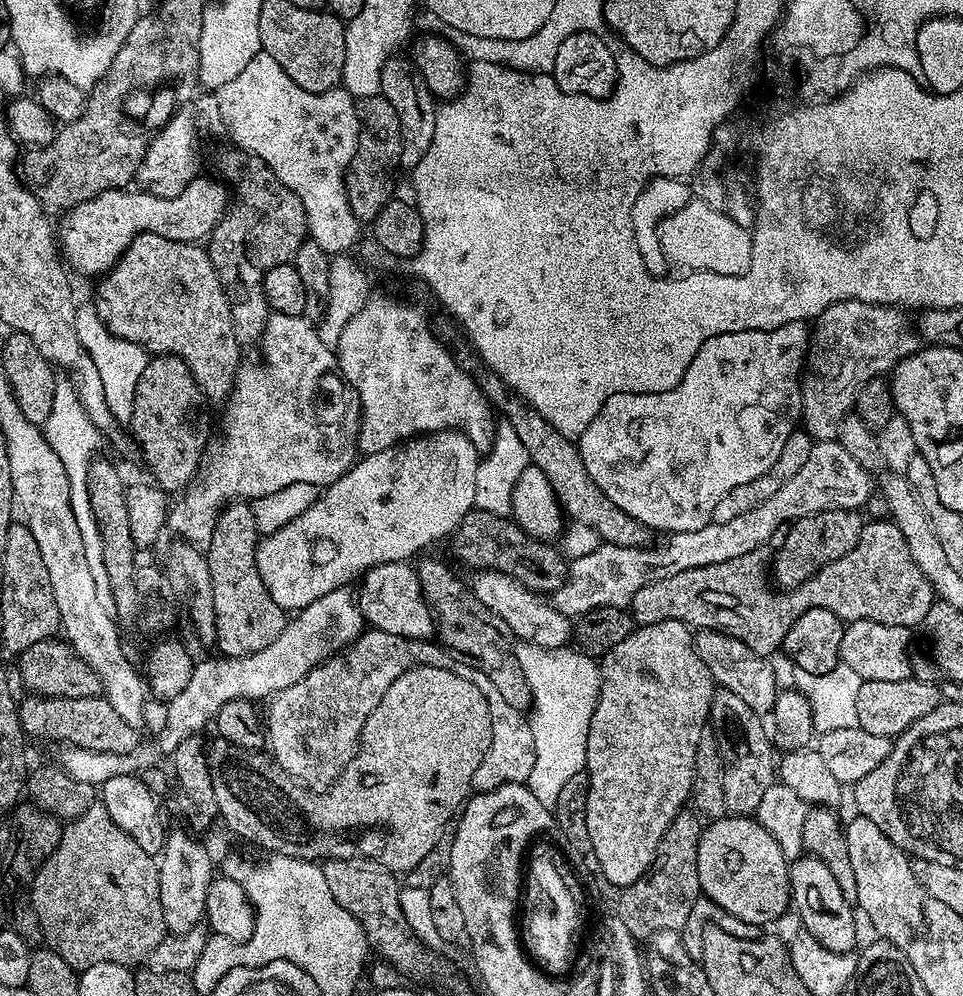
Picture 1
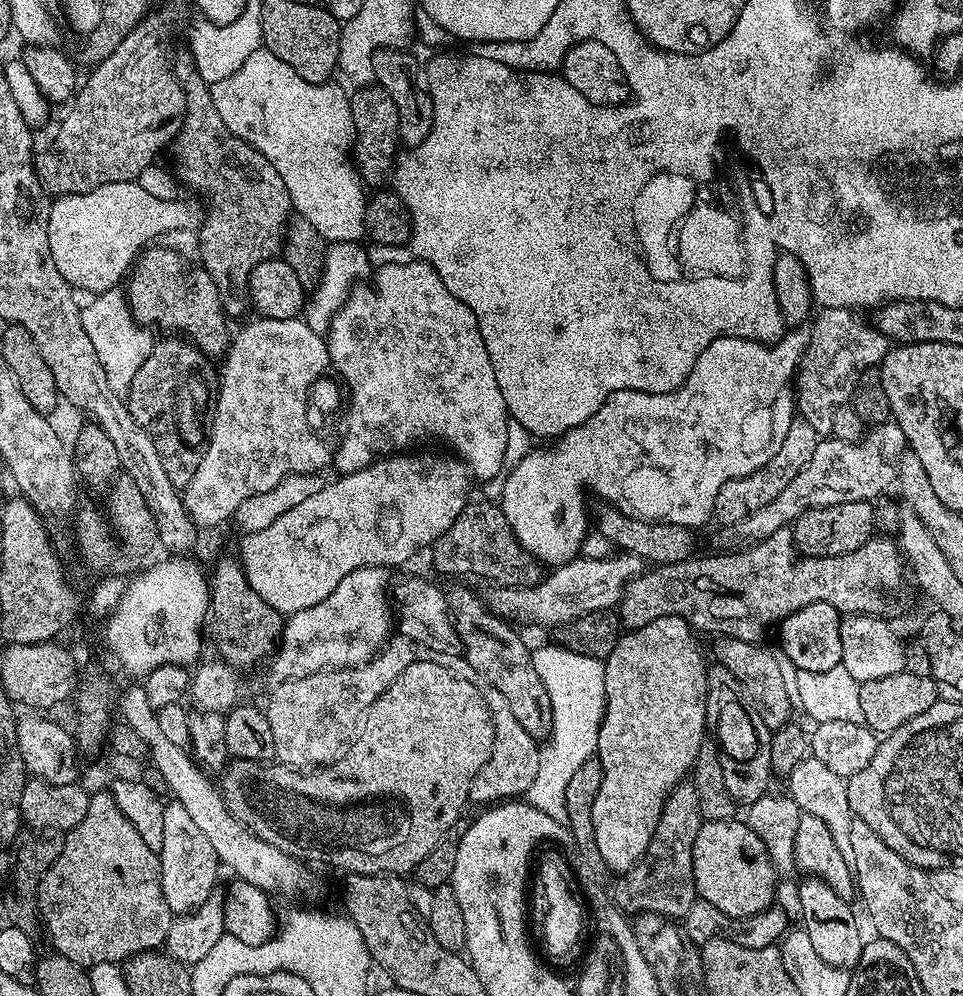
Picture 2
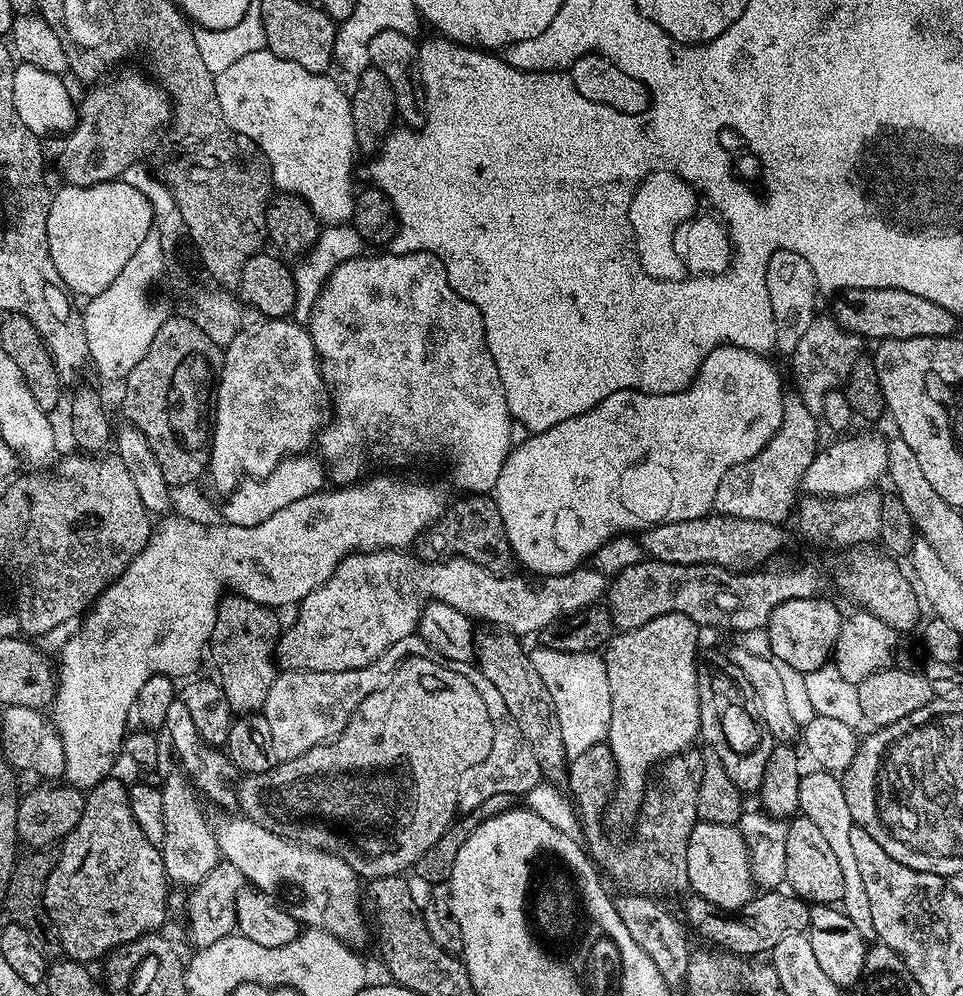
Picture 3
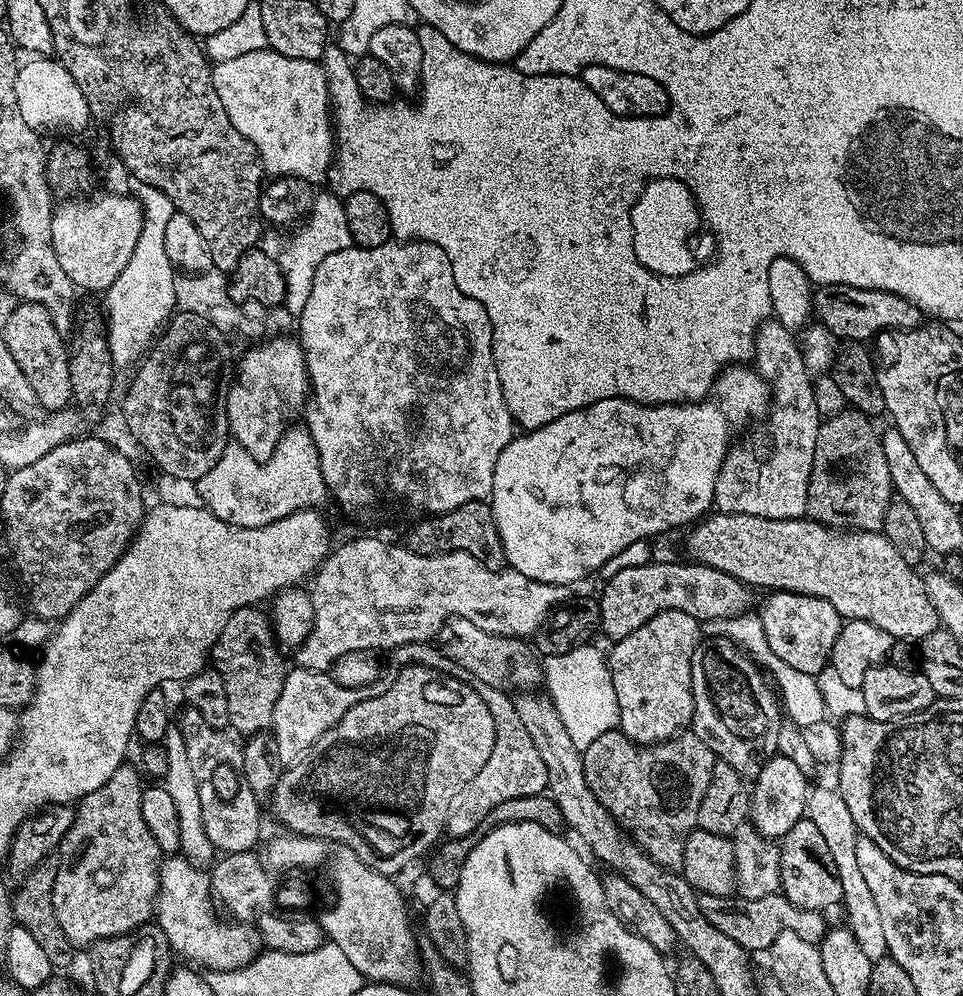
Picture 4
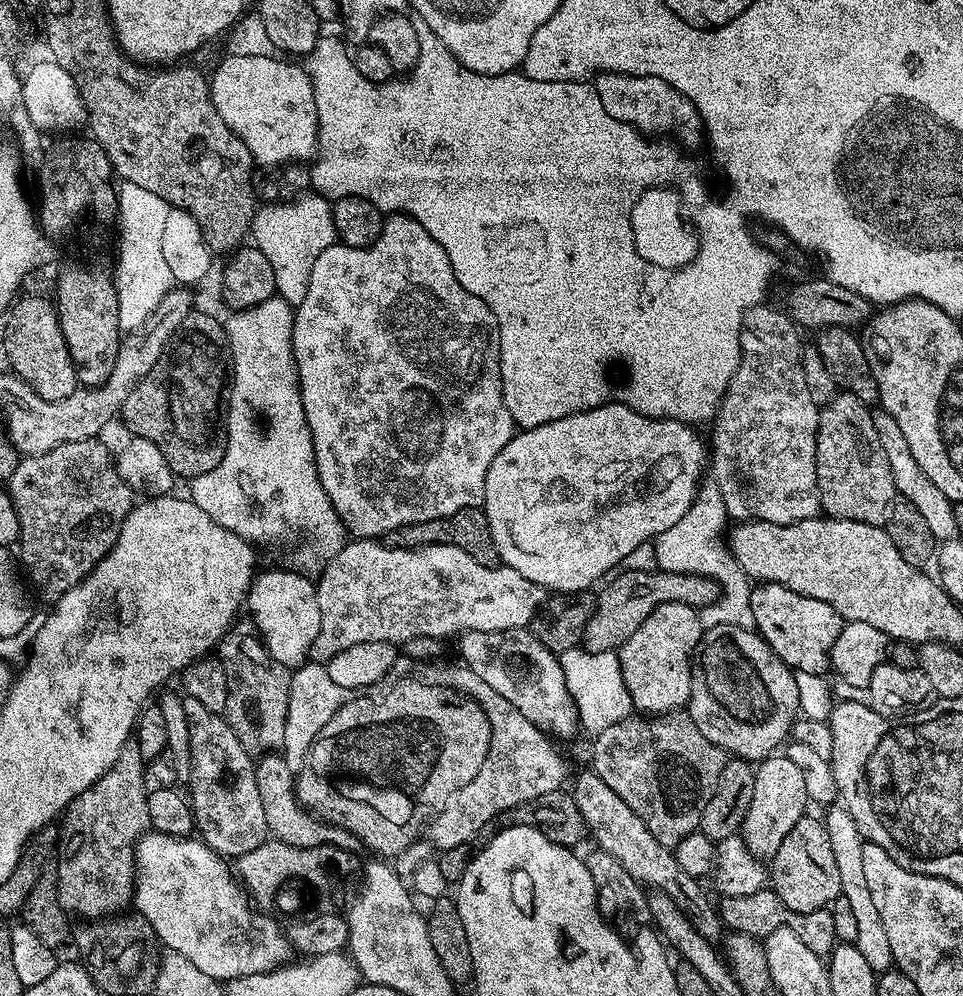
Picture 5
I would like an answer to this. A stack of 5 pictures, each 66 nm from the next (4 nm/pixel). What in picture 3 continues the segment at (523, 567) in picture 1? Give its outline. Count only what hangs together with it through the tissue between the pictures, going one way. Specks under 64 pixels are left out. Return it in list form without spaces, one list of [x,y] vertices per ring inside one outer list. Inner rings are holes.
[[[468,494],[460,499],[464,500],[458,501],[453,508],[451,505],[436,523],[417,538],[415,555],[429,564],[439,564],[461,556],[482,566],[487,572],[493,572],[495,576],[509,575],[513,571],[514,557],[495,499],[488,494]]]

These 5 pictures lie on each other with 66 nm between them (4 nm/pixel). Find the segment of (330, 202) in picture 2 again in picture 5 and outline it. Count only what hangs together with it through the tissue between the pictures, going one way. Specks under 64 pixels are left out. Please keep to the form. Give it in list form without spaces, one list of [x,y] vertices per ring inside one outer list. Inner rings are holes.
[[[228,54],[225,57],[225,60],[217,66],[216,73],[210,76],[212,101],[222,122],[226,122],[226,126],[234,130],[234,134],[238,134],[242,142],[246,142],[253,161],[264,168],[275,168],[278,164],[304,162],[315,157],[318,106],[314,106],[314,86],[306,68],[276,54],[270,57],[242,57]]]

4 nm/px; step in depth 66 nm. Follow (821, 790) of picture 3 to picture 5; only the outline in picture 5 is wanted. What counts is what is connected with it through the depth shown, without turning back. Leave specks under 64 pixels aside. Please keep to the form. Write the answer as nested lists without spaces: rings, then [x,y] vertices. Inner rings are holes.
[[[832,806],[823,813],[824,829],[830,838],[830,846],[834,849],[834,862],[838,862],[838,882],[843,903],[848,903],[852,911],[852,924],[856,927],[854,943],[858,951],[865,956],[866,962],[877,974],[887,972],[894,961],[890,950],[890,941],[886,930],[882,927],[882,918],[874,907],[874,898],[870,894],[868,883],[862,867],[862,846],[866,843],[856,828],[854,818],[843,806]]]

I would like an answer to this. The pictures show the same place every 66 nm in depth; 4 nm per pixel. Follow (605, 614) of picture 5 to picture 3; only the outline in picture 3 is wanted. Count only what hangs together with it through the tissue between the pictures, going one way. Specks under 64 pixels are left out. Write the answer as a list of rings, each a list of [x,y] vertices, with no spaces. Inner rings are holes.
[[[649,559],[627,566],[611,577],[606,607],[613,625],[622,632],[646,626],[646,622],[662,614],[679,612],[686,614],[686,618],[695,624],[729,628],[733,634],[767,629],[768,619],[775,608],[796,598],[819,596],[824,584],[823,574],[812,564],[804,564],[801,568],[780,564],[771,568],[733,572],[731,568],[717,564],[667,564]]]

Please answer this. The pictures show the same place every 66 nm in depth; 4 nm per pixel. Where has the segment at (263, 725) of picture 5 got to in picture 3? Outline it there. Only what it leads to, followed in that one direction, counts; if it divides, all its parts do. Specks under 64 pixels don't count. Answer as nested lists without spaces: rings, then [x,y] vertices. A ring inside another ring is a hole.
[[[228,594],[218,606],[210,641],[210,656],[216,659],[220,671],[218,683],[224,689],[226,702],[230,702],[233,713],[256,714],[270,694],[278,675],[276,646],[282,635],[282,623],[275,611],[265,604],[254,602],[245,596]]]

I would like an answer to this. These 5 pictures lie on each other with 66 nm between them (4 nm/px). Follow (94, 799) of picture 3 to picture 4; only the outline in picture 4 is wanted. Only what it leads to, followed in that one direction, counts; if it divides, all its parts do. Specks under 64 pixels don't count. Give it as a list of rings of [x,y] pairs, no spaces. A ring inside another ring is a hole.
[[[126,762],[98,790],[90,790],[75,805],[76,817],[58,849],[58,874],[54,878],[54,918],[74,946],[91,946],[106,938],[125,936],[153,919],[160,889],[162,853],[142,819],[142,776]]]

